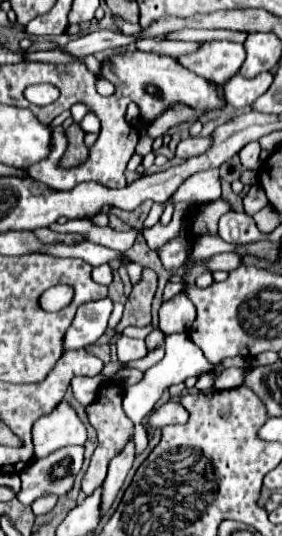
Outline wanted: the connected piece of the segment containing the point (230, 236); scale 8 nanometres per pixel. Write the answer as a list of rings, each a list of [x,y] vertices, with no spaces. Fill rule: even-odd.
[[[227,212],[219,220],[219,236],[225,242],[235,242],[235,244],[249,244],[257,242],[261,238],[261,230],[257,228],[255,220],[243,212]]]

